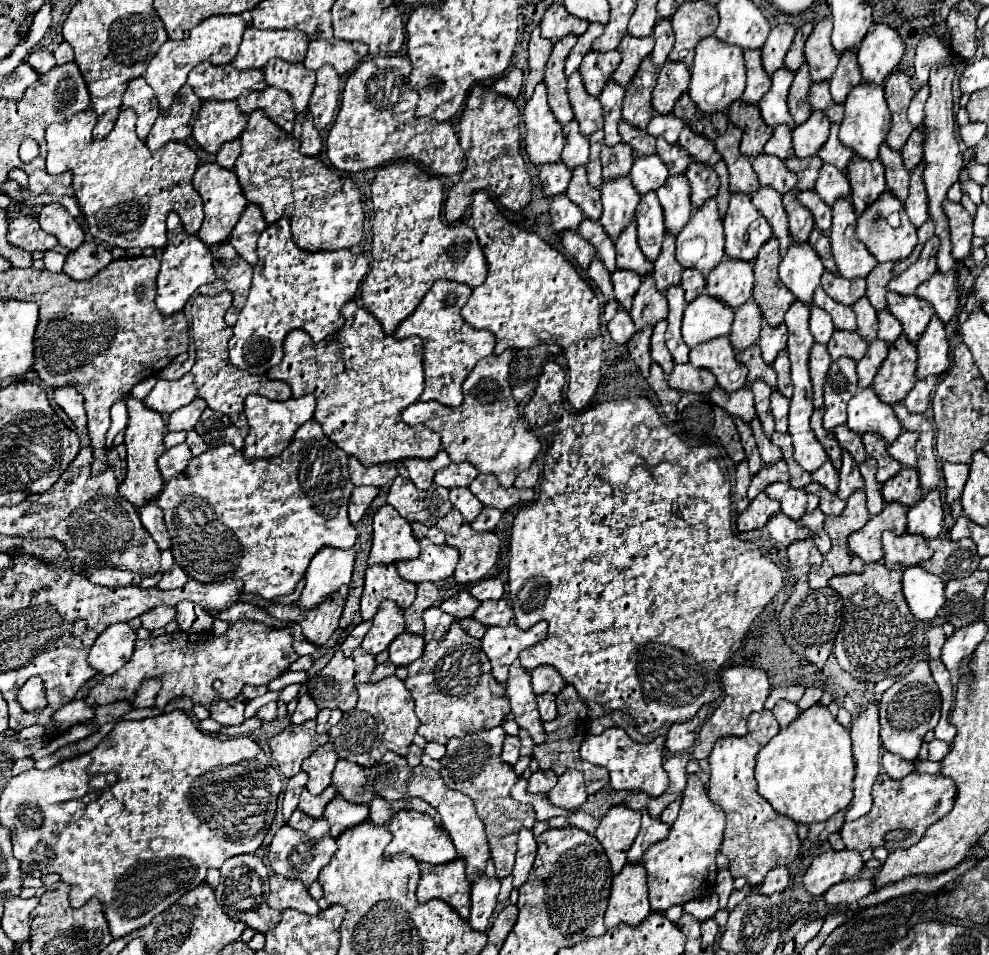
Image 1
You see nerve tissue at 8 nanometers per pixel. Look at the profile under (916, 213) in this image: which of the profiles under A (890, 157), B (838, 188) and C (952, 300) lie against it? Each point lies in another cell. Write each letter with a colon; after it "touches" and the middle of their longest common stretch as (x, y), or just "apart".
A: touches (908, 188)
B: apart
C: apart

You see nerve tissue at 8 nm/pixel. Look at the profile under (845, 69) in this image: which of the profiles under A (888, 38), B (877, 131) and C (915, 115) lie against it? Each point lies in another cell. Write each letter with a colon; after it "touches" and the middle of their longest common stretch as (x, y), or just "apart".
A: touches (859, 66)
B: touches (851, 91)
C: apart

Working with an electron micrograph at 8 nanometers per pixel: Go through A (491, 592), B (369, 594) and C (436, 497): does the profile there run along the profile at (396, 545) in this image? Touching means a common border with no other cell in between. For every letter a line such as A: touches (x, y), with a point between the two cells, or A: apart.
A: apart
B: touches (382, 563)
C: touches (398, 512)

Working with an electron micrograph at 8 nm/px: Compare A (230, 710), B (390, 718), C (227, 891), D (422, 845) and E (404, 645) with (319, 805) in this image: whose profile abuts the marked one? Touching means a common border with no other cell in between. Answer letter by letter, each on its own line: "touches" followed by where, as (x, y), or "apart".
A: apart
B: apart
C: apart
D: apart
E: apart

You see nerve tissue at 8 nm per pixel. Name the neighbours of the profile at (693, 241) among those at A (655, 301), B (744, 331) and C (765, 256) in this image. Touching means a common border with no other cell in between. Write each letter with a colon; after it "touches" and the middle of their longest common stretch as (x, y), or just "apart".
A: apart
B: apart
C: apart

